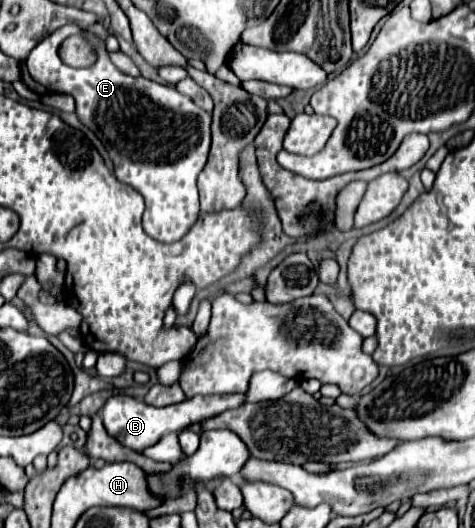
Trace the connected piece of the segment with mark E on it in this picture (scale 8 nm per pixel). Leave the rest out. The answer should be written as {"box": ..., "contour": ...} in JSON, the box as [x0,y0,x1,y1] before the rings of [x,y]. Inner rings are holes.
{"box":[20,25,210,243],"contour":[[[64,25],[56,29],[52,35],[42,39],[28,59],[20,65],[22,67],[22,81],[36,91],[38,95],[44,93],[68,93],[76,101],[76,115],[78,119],[92,131],[96,137],[104,143],[112,163],[114,163],[114,175],[118,181],[134,187],[146,203],[142,227],[144,231],[160,241],[160,243],[174,243],[180,237],[184,237],[190,227],[198,219],[198,189],[196,179],[198,173],[204,169],[208,151],[210,151],[210,113],[196,107],[192,99],[186,99],[186,95],[180,95],[172,85],[160,85],[144,77],[130,77],[122,71],[118,71],[112,61],[108,59],[108,51],[98,51],[98,61],[84,69],[74,69],[62,63],[58,57],[58,47],[64,37],[70,37],[74,33],[82,33],[76,25]]]}

